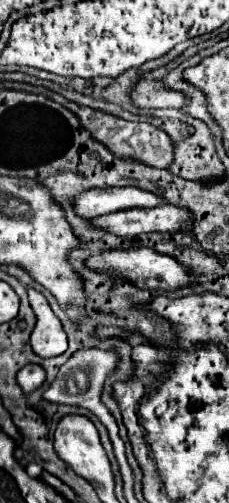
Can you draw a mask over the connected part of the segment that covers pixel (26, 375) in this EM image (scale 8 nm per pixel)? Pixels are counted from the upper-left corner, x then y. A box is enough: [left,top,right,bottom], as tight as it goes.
[16,363,46,395]

